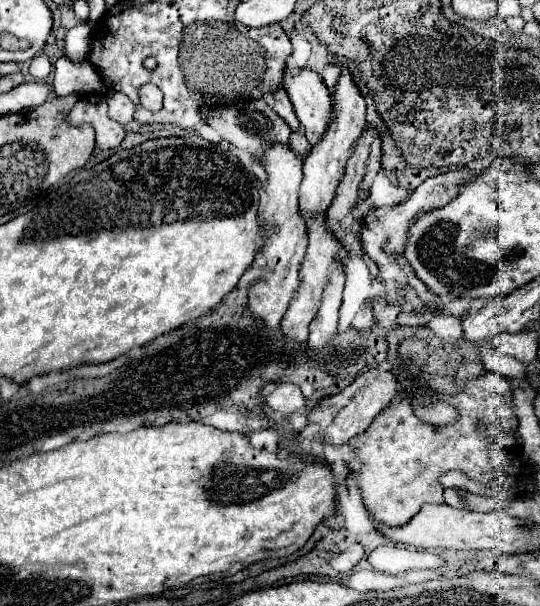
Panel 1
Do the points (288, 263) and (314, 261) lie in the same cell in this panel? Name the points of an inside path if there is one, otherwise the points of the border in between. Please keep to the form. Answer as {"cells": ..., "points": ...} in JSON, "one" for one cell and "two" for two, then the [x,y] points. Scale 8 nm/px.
{"cells":"two","points":[[280,328],[281,321],[300,283],[299,269],[305,258],[308,245],[306,218]]}

